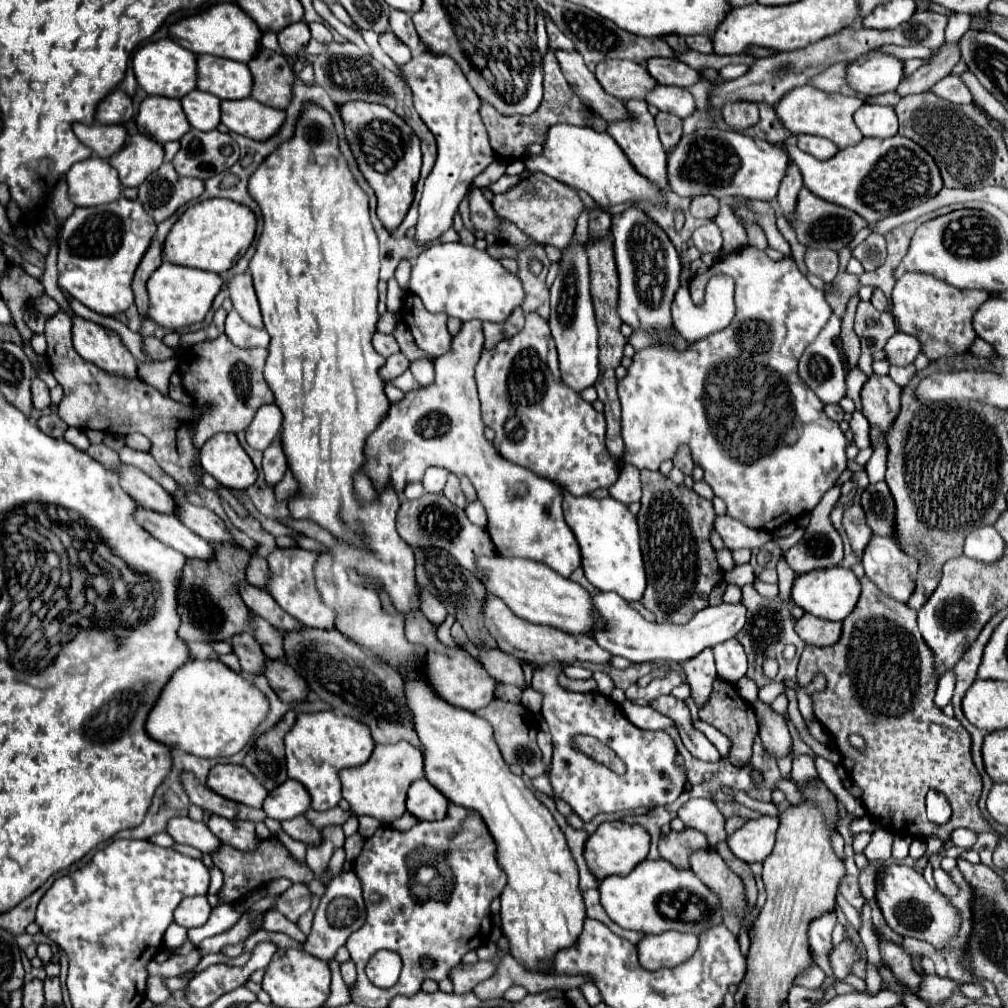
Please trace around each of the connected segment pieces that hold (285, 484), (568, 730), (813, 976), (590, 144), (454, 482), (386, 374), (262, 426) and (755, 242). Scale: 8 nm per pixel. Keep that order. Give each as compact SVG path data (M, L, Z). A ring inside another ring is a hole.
M292 471L284 473L284 479L276 485L276 497L278 499L288 499L290 493L296 491L296 479L292 479Z
M560 663L532 667L532 689L544 695L542 717L550 727L554 745L550 769L552 795L564 799L582 821L590 821L596 813L636 811L640 807L658 807L676 801L686 787L686 771L674 765L678 751L672 737L664 731L656 735L654 731L644 731L628 723L620 711L620 705L616 705L610 697L600 695L598 691L574 693L564 689L558 683L560 673ZM578 735L596 737L604 745L612 747L612 751L626 763L626 775L616 775L606 765L574 749L574 739Z
M812 963L806 971L802 971L798 977L796 977L796 985L802 985L802 987L808 987L808 989L818 989L824 981L824 971L820 971L820 967L816 967L816 963Z
M558 123L550 127L548 139L544 143L542 157L528 157L524 163L534 173L546 173L560 183L586 191L598 205L614 207L634 199L644 199L656 207L666 205L664 189L656 187L650 179L644 179L636 169L632 169L620 145L608 133L598 133L590 127L576 127L568 123Z
M450 475L450 477L448 477L448 483L446 483L446 487L444 487L444 495L448 497L448 501L450 501L452 505L456 505L456 507L466 507L466 497L464 497L464 493L462 493L462 489L460 489L460 481L458 481L456 475Z
M396 353L396 355L392 355L392 357L386 359L386 363L384 363L384 366L380 369L380 377L382 377L384 381L392 381L394 377L402 375L402 373L409 368L409 365L410 362L402 353Z
M276 403L262 405L256 411L250 427L246 429L246 441L252 449L264 451L280 435L280 427L282 427L282 411L276 407Z
M746 225L746 233L748 233L748 243L756 249L766 249L768 247L768 241L766 241L766 235L762 231L762 227L758 225Z

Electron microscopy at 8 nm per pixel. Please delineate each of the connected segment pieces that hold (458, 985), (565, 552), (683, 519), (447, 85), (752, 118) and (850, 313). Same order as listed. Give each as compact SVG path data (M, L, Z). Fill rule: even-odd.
M496 955L496 959L492 959L492 961L478 961L472 965L464 965L464 963L456 965L450 971L450 977L454 981L454 993L456 995L472 993L476 983L490 979L492 971L496 971L496 963L500 963L500 955Z
M466 321L454 337L452 349L436 359L440 365L434 365L434 383L412 389L402 401L392 403L376 431L370 433L364 447L366 461L362 471L376 491L392 487L396 495L402 495L408 483L420 483L424 471L432 465L466 475L488 513L488 535L498 555L540 561L562 577L570 577L580 565L580 547L562 517L562 487L506 461L484 437L474 381L474 365L478 363L482 345L482 323Z
M642 469L640 473L642 509L638 513L638 527L648 579L642 603L656 615L658 623L688 623L696 611L708 607L708 595L724 575L708 539L716 513L712 501L702 499L684 485L674 485L660 471Z
M422 49L420 55L412 57L402 67L402 73L414 93L414 107L420 119L428 125L438 141L438 159L424 183L424 193L418 207L420 217L416 223L416 235L412 237L416 245L426 245L440 239L442 233L452 227L452 219L460 201L466 197L470 183L496 157L492 155L486 127L478 115L480 99L452 57L432 55L432 51Z
M732 101L722 107L722 115L724 121L734 127L734 131L742 131L758 121L758 107L748 101Z
M854 295L849 300L846 315L842 319L842 353L844 353L846 369L852 369L860 357L860 341L858 341L858 337L854 337L853 330L855 312L859 301L859 295Z

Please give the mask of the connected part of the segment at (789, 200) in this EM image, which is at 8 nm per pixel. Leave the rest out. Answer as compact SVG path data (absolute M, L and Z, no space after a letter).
M790 161L790 167L786 171L786 177L782 179L780 183L780 189L778 189L778 205L780 209L784 211L786 219L792 219L794 215L794 207L796 207L796 197L798 197L798 191L802 187L802 175L800 175L800 169L796 167L794 161Z

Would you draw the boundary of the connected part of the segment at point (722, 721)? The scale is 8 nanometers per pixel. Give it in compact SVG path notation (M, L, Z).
M716 677L708 703L704 707L700 707L700 719L710 723L712 727L716 727L718 731L722 731L732 741L732 747L730 747L730 753L728 753L728 761L734 767L750 767L752 743L754 743L754 737L758 735L758 721L756 721L756 713L752 711L752 705L746 703L738 695L738 689L734 685L730 685L728 681Z

